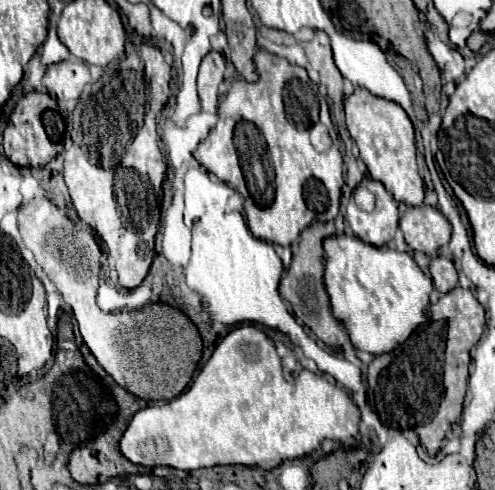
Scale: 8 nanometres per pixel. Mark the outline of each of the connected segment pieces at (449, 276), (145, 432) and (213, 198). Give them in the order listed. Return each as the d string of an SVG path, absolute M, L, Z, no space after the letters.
M438 256L430 262L430 274L432 274L434 288L440 294L446 294L458 286L458 272L456 272L454 264L444 256Z
M246 324L232 330L216 346L214 354L188 390L162 406L148 406L138 410L132 416L124 436L120 438L118 448L124 458L140 466L150 466L150 440L154 440L154 462L178 470L198 470L220 464L244 464L274 470L284 460L296 460L314 452L326 438L344 440L350 436L350 432L358 432L360 412L356 404L340 386L326 380L328 378L308 370L300 372L300 376L292 376L290 380L284 378L274 342L256 326Z
M210 180L208 190L204 186L204 194L198 194L196 188L200 186L186 184L184 194L184 224L192 230L192 258L186 268L186 284L202 298L202 308L210 314L210 320L226 326L250 322L278 330L290 336L290 340L302 348L304 356L312 358L324 374L330 374L351 392L359 390L363 382L362 370L345 358L336 358L322 350L288 312L286 302L278 292L284 274L282 260L268 242L252 236L240 212L226 212L226 202L234 190L214 180Z

